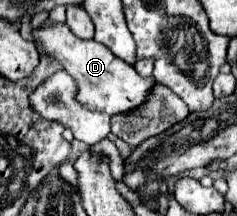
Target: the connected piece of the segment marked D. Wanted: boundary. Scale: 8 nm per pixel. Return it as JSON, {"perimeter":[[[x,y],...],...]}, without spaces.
{"perimeter":[[[46,20],[30,32],[34,42],[42,46],[42,52],[52,60],[60,62],[64,72],[68,72],[76,80],[76,100],[90,110],[106,114],[128,112],[136,108],[146,98],[148,90],[154,86],[154,80],[142,80],[142,76],[138,76],[130,64],[118,60],[104,44],[98,44],[96,40],[78,38],[70,32],[70,28],[64,22]]]}

